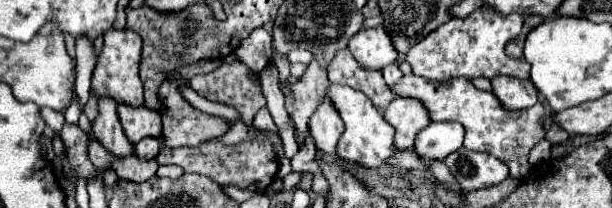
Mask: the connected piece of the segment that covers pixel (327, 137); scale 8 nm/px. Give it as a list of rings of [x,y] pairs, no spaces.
[[[328,99],[322,101],[322,105],[316,109],[316,113],[310,119],[310,135],[316,143],[316,149],[336,157],[336,145],[344,131],[344,123],[332,103]]]

